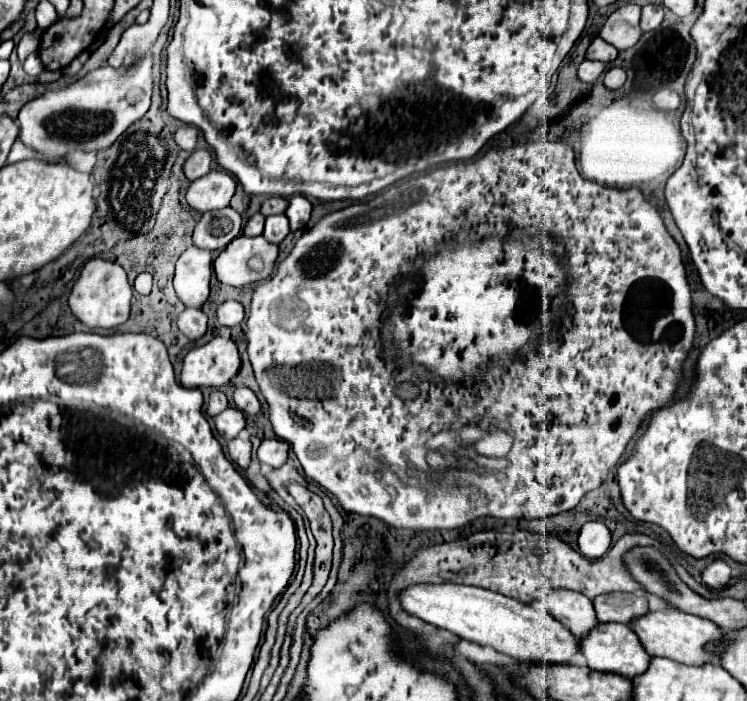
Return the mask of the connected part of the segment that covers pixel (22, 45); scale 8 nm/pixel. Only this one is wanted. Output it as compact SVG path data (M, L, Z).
M25 34L25 36L22 37L21 42L17 45L19 60L24 62L33 50L37 50L37 42L35 42L35 38L29 38L29 34Z

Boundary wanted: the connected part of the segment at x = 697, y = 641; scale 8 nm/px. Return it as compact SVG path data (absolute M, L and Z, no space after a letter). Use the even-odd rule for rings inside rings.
M667 608L667 610L659 610L659 612L647 612L643 616L637 616L629 622L629 626L635 630L635 634L639 636L643 648L647 654L651 656L665 656L671 660L677 660L681 664L705 664L711 662L711 656L705 652L705 644L709 640L719 640L723 630L713 624L711 620L675 610L675 608Z

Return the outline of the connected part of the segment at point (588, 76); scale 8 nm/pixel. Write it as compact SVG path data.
M583 60L579 64L579 70L577 70L577 76L581 82L587 82L587 84L593 84L605 70L605 64L603 62L593 62L593 60Z

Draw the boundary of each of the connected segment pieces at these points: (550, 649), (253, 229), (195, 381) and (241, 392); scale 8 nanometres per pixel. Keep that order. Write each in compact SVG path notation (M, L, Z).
M413 584L399 592L397 598L407 614L437 628L445 628L463 640L479 646L491 646L519 662L569 664L573 654L579 652L575 636L571 636L571 632L551 614L537 612L529 604L487 588L465 584Z
M257 212L257 214L253 214L253 216L249 218L249 222L245 224L243 234L245 234L245 236L259 236L259 234L263 232L263 224L265 224L265 216L263 216L261 212Z
M215 336L203 346L195 346L183 358L181 384L185 388L219 388L239 370L241 360L233 340Z
M235 386L233 400L235 400L235 404L237 404L237 408L241 412L249 412L249 414L259 412L259 400L257 400L257 396L249 388L245 388L245 386Z

